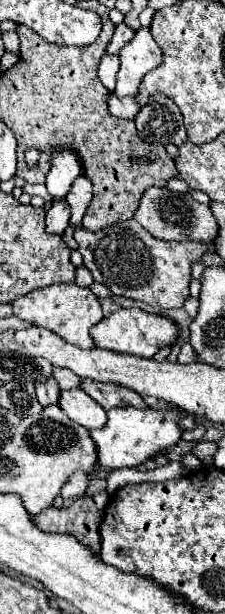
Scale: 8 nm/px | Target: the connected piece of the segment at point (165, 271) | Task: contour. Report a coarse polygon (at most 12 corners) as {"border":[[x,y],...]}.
{"border":[[135,219],[75,231],[113,295],[183,307],[205,243],[167,243]]}

